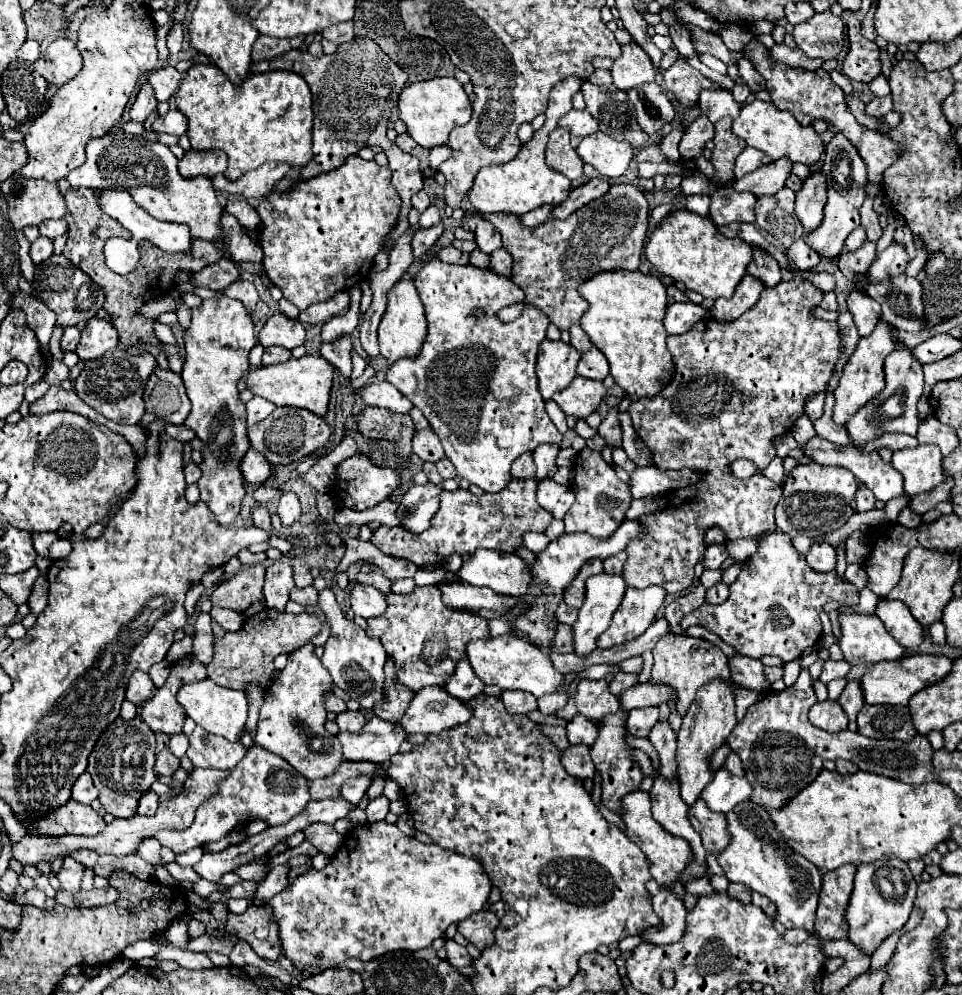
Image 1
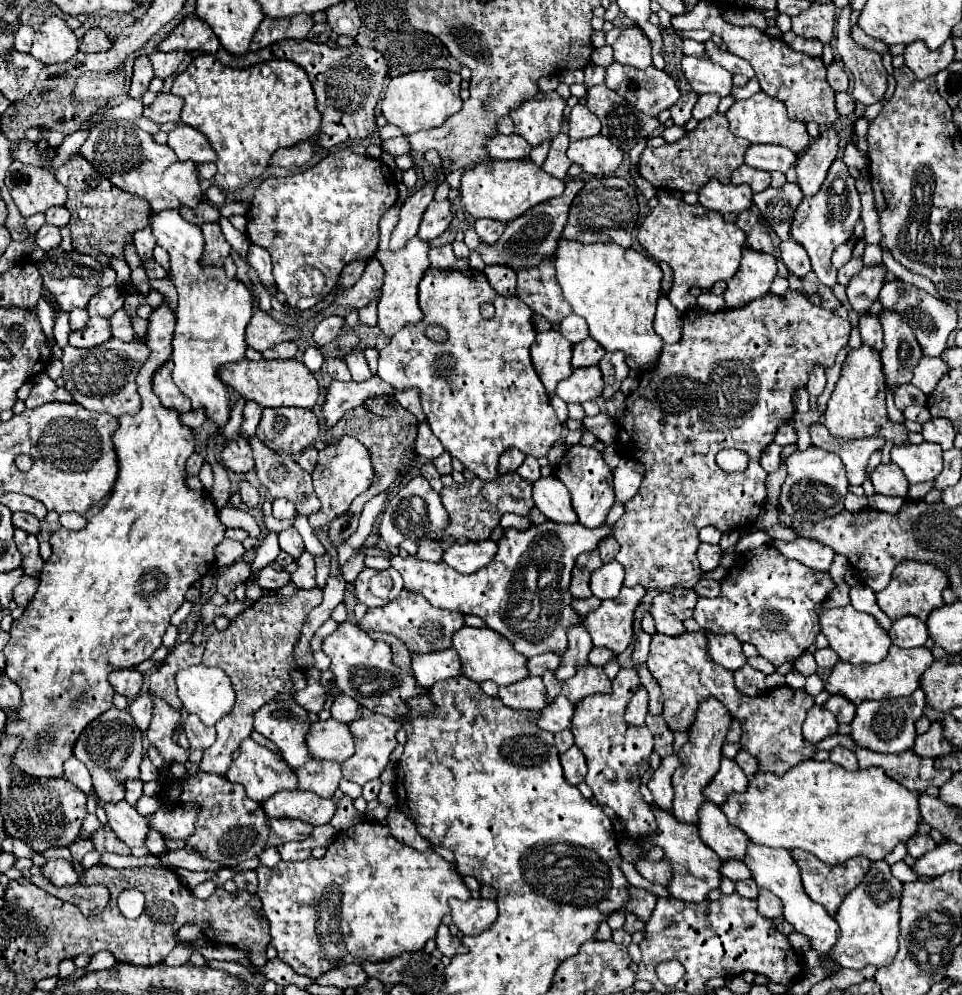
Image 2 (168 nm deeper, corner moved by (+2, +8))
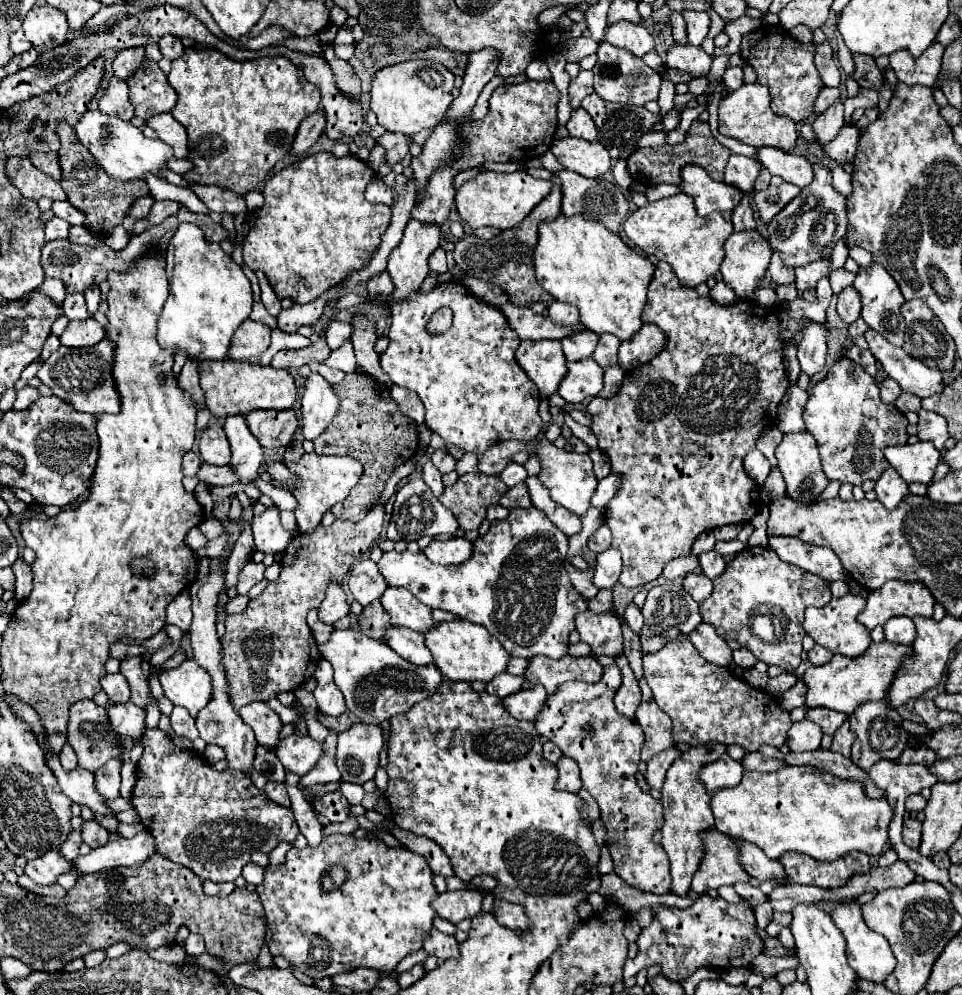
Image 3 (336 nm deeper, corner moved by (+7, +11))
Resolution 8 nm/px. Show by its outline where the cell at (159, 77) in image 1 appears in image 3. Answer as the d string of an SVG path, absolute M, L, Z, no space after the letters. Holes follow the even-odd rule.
M162 36L160 38L160 52L164 58L170 58L170 60L176 60L182 52L184 52L184 46L182 46L182 40L178 36Z

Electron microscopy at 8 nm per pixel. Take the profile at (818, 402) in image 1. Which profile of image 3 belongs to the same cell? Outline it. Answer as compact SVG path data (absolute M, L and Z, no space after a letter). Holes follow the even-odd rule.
M808 322L798 342L798 360L808 376L814 376L824 368L826 358L826 328L818 322Z

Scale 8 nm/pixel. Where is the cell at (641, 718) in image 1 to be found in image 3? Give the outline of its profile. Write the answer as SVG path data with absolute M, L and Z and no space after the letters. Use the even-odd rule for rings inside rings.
M618 656L616 658L616 666L622 672L622 686L618 688L618 692L614 696L614 704L616 704L620 714L624 714L628 718L634 718L634 712L636 712L636 708L640 704L640 686L638 686L638 680L636 680L634 672L630 670L626 656Z

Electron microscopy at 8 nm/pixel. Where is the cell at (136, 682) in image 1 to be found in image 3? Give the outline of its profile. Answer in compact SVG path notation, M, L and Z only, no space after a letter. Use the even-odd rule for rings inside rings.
M106 674L100 680L100 686L112 704L124 704L130 700L130 688L122 674Z

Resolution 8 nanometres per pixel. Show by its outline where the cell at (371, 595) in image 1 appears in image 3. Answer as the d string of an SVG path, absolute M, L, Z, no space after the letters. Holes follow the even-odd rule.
M362 560L350 568L348 588L362 606L368 606L384 594L386 580L380 576L378 566L372 560Z

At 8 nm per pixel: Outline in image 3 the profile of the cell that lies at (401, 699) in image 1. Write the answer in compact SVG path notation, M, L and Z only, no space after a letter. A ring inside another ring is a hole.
M374 600L372 604L368 604L362 610L362 614L358 616L358 626L360 626L362 634L384 640L384 632L390 626L390 620L388 620L388 612L384 612L380 600Z

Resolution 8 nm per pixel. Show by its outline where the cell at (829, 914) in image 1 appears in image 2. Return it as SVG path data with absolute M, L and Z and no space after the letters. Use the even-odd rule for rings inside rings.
M793 849L791 855L801 867L805 893L815 903L821 903L829 911L829 915L837 913L837 907L841 905L845 895L861 883L871 863L869 859L853 857L841 865L827 865L821 863L815 855L797 849Z

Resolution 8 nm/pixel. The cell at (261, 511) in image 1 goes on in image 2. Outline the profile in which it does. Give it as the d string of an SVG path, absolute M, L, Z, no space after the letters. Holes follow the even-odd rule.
M241 483L239 493L241 493L243 503L245 503L247 507L259 507L259 491L257 491L253 485L249 485L249 483Z

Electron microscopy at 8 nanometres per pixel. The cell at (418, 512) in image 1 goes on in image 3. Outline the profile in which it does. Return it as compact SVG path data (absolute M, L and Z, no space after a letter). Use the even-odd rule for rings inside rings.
M422 478L406 482L394 496L394 510L392 520L388 524L388 538L390 540L418 540L422 536L440 536L440 534L454 534L456 532L456 518L450 510L446 510L438 498L432 494L432 490L426 486Z

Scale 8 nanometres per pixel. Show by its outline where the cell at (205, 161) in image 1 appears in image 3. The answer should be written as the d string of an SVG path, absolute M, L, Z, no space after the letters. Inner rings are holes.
M164 112L160 116L152 116L146 120L146 126L150 126L162 142L172 146L176 158L186 158L188 156L188 140L186 140L186 130L180 126L180 122L174 120L170 112Z

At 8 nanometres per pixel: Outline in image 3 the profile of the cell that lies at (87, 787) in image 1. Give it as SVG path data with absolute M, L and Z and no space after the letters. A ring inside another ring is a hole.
M64 744L64 748L60 750L60 762L62 762L62 766L66 770L74 770L78 766L78 758L76 758L76 754L74 754L70 744Z

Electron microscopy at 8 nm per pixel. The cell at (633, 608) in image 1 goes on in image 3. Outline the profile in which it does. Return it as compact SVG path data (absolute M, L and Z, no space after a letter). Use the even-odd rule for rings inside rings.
M582 612L576 616L576 632L580 640L592 648L592 656L620 656L622 654L622 632L620 620L608 614Z

